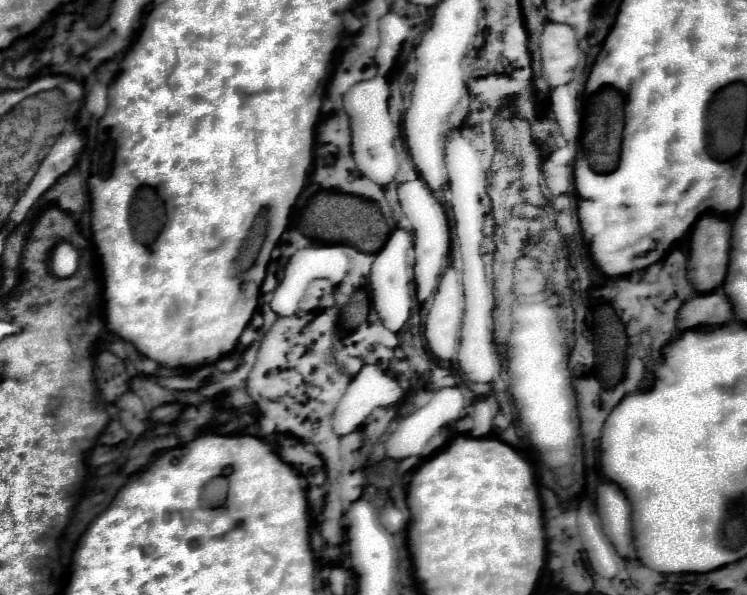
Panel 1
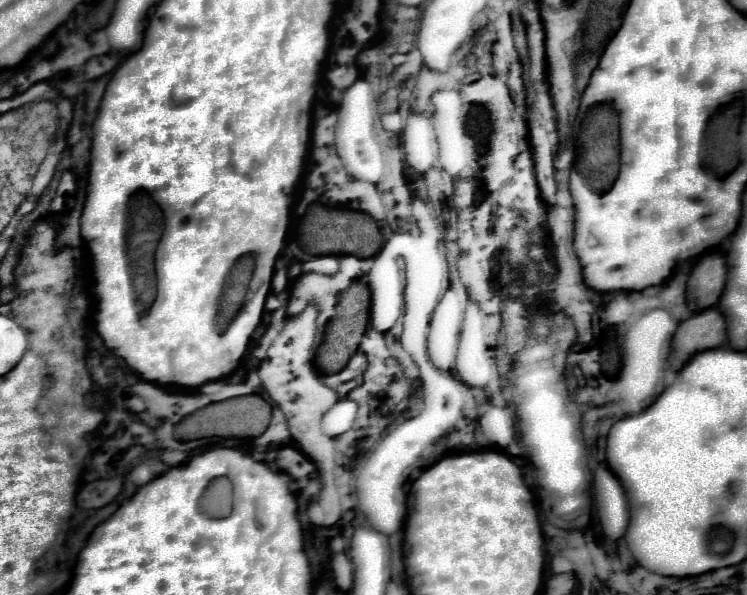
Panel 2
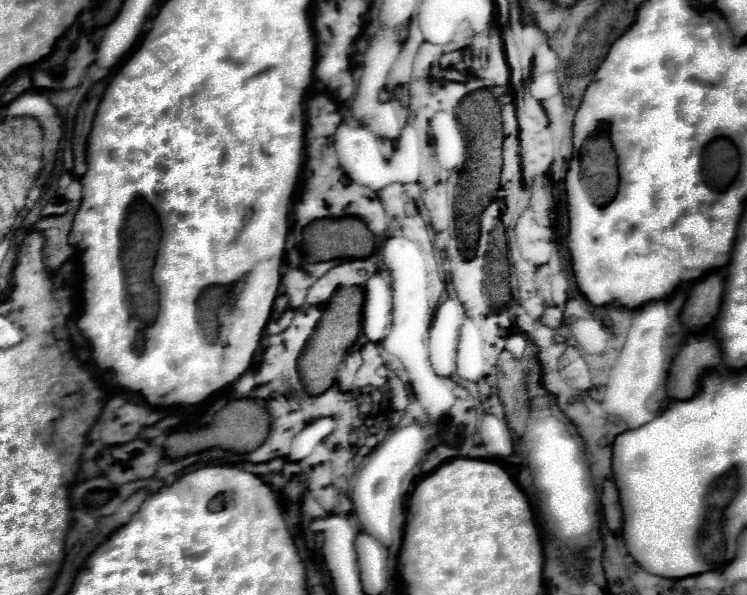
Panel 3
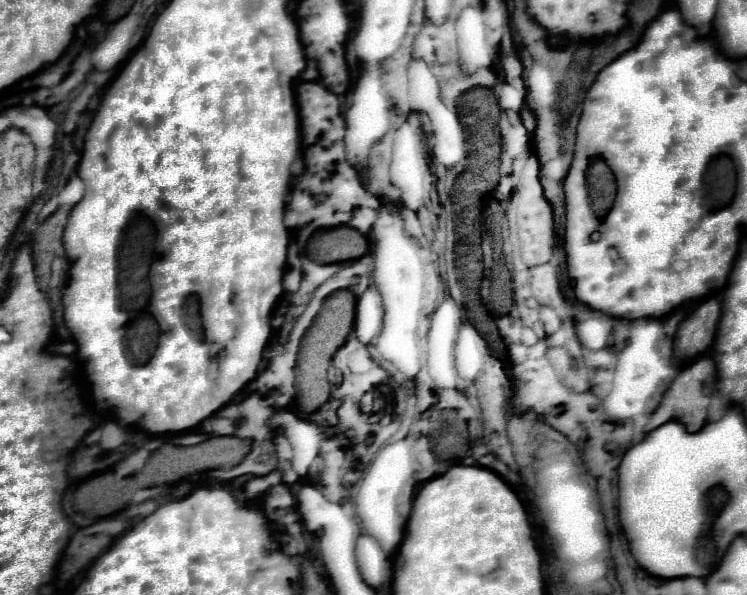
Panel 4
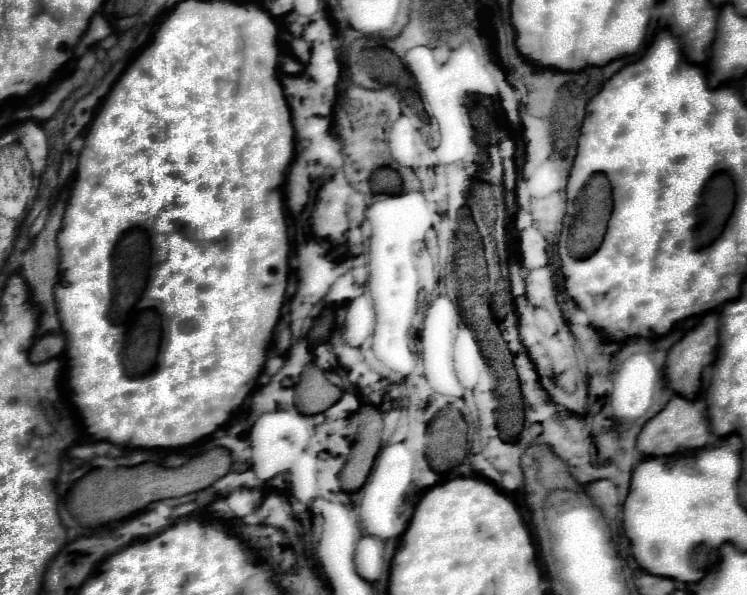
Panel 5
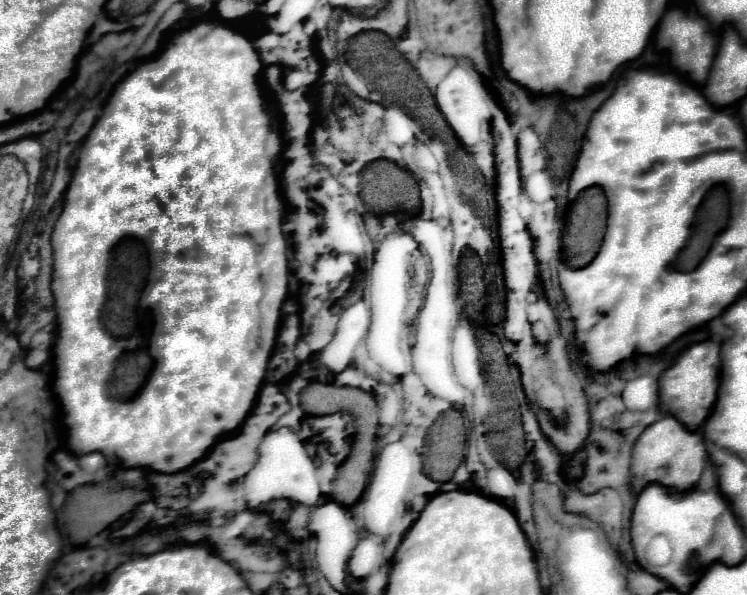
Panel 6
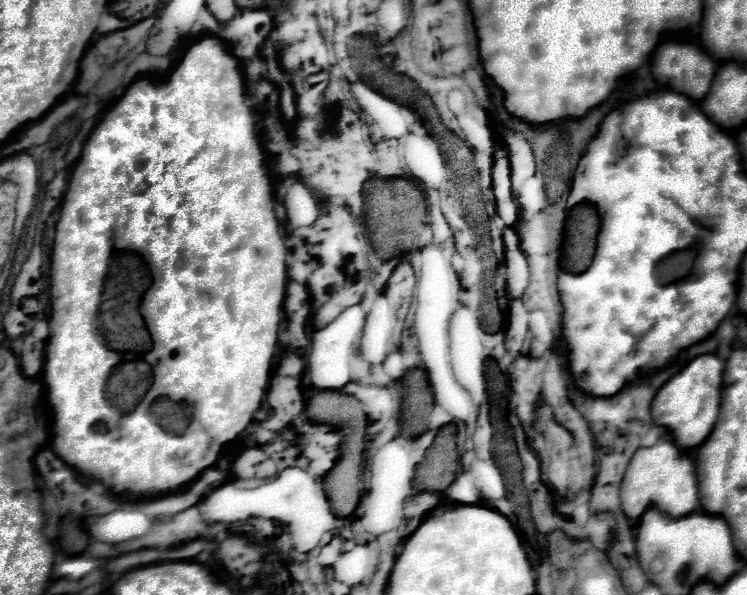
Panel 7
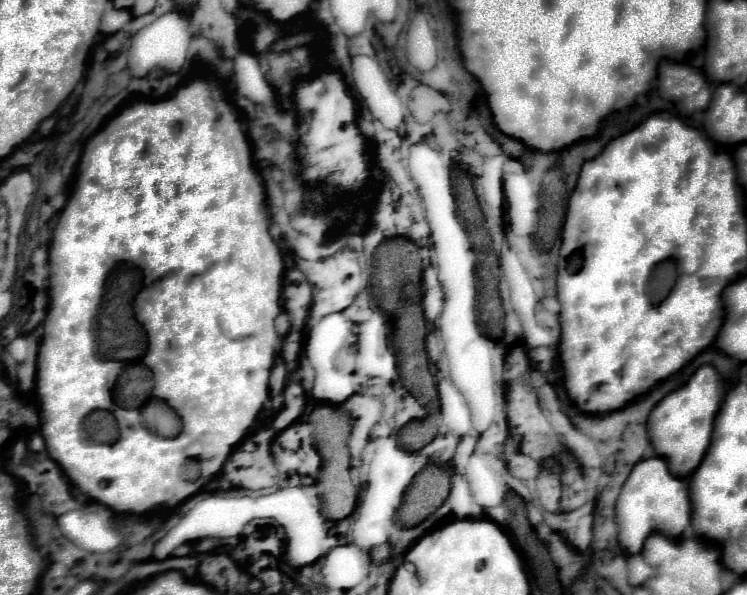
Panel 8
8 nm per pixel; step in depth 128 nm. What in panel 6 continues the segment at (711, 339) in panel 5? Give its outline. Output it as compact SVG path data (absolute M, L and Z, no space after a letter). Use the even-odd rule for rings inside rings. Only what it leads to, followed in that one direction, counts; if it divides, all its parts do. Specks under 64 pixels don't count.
M704 340L694 346L690 346L686 352L678 356L678 360L660 376L660 402L666 412L672 412L674 416L680 416L688 428L698 428L718 392L718 364L720 364L720 344L714 340Z

